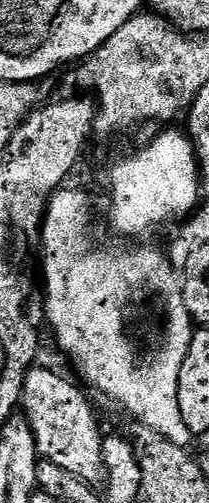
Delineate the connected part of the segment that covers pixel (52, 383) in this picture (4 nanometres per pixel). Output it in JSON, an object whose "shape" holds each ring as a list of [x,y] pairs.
{"shape":[[[35,366],[26,376],[22,387],[21,411],[30,423],[32,434],[41,459],[50,460],[60,470],[66,470],[77,480],[87,482],[101,481],[103,429],[98,429],[98,420],[85,394],[70,380],[49,372],[46,368]]]}

